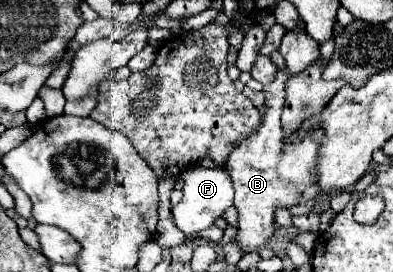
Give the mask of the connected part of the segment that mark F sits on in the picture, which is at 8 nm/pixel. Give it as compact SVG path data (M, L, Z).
M193 166L179 176L183 180L183 198L177 206L171 208L171 214L175 218L175 224L185 232L197 236L201 230L213 226L217 218L223 216L223 212L233 206L233 182L229 180L229 174L223 168L203 168L203 166Z

